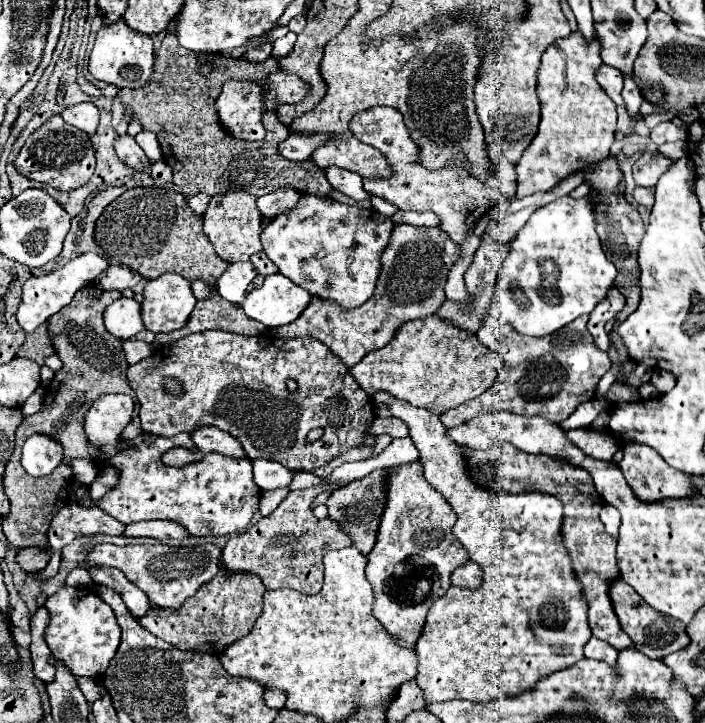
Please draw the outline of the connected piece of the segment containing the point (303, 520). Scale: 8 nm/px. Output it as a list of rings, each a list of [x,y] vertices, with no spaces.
[[[337,483],[320,484],[312,489],[302,491],[290,491],[290,495],[278,505],[278,509],[262,517],[256,525],[248,527],[244,533],[238,533],[232,537],[226,547],[222,549],[222,565],[226,569],[226,575],[232,573],[252,573],[258,575],[264,581],[266,591],[290,587],[306,595],[320,593],[324,585],[324,565],[322,557],[340,547],[350,547],[354,541],[348,539],[348,533],[342,533],[340,525],[325,518],[320,521],[312,517],[310,503],[324,492],[332,492],[339,489]]]

